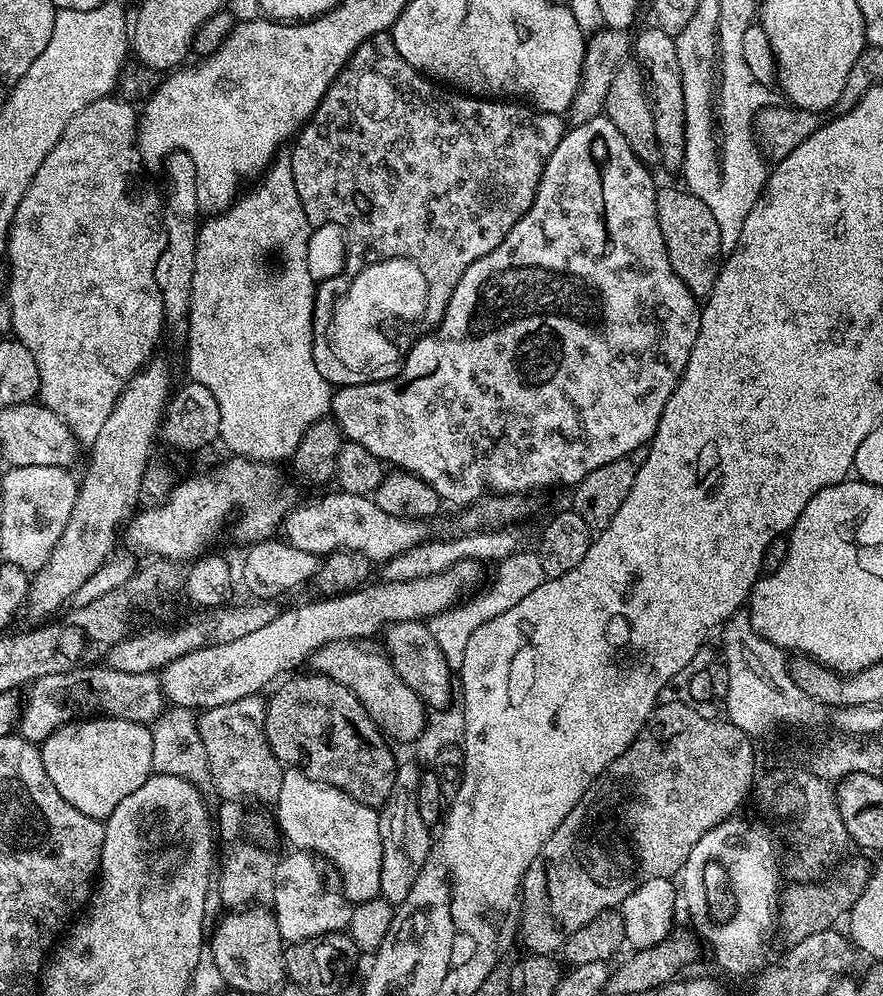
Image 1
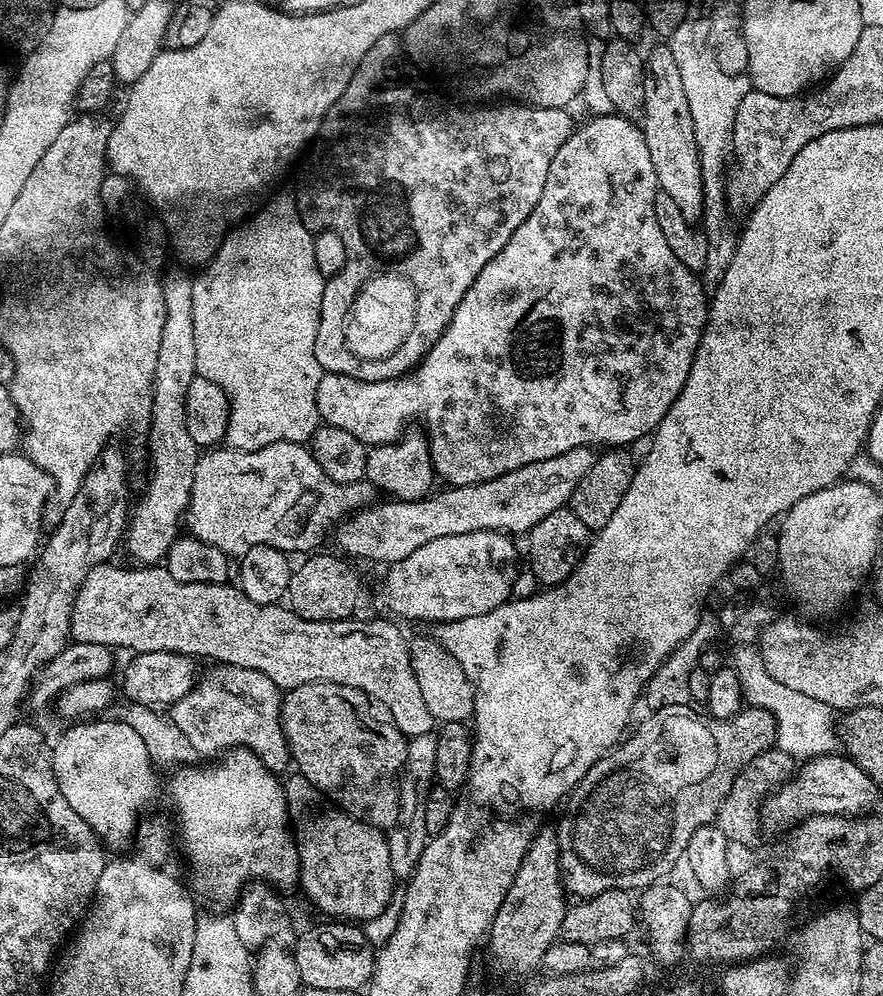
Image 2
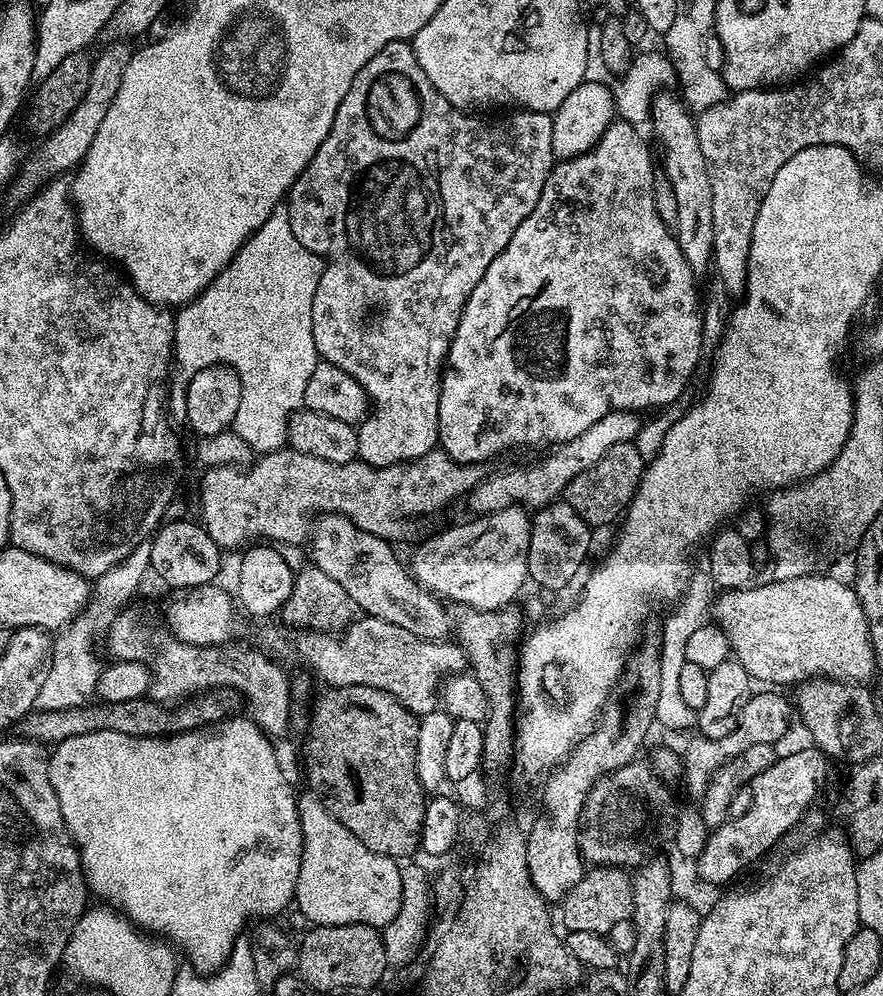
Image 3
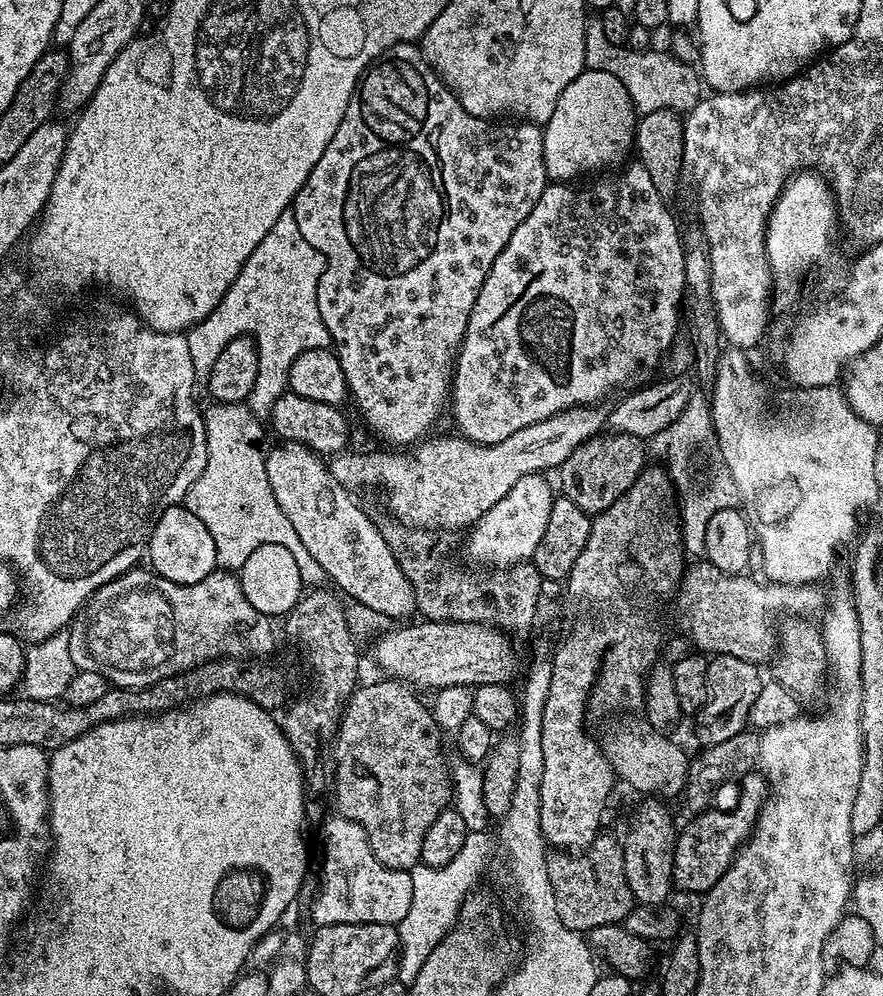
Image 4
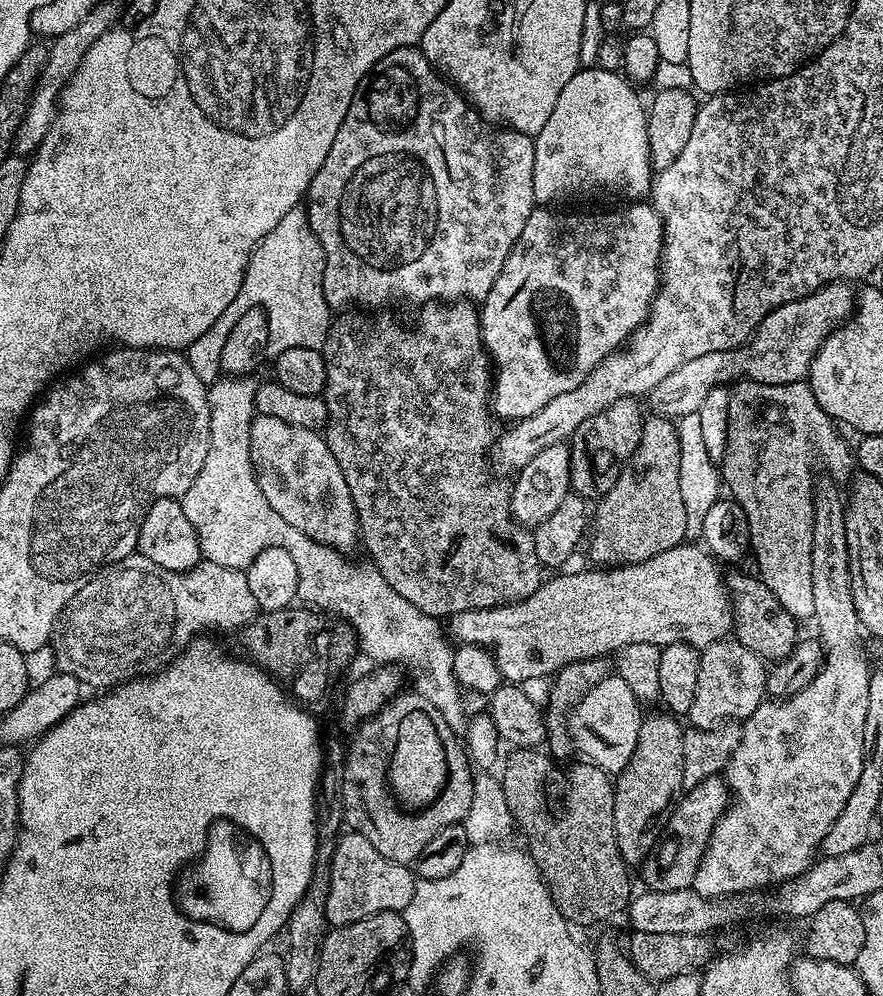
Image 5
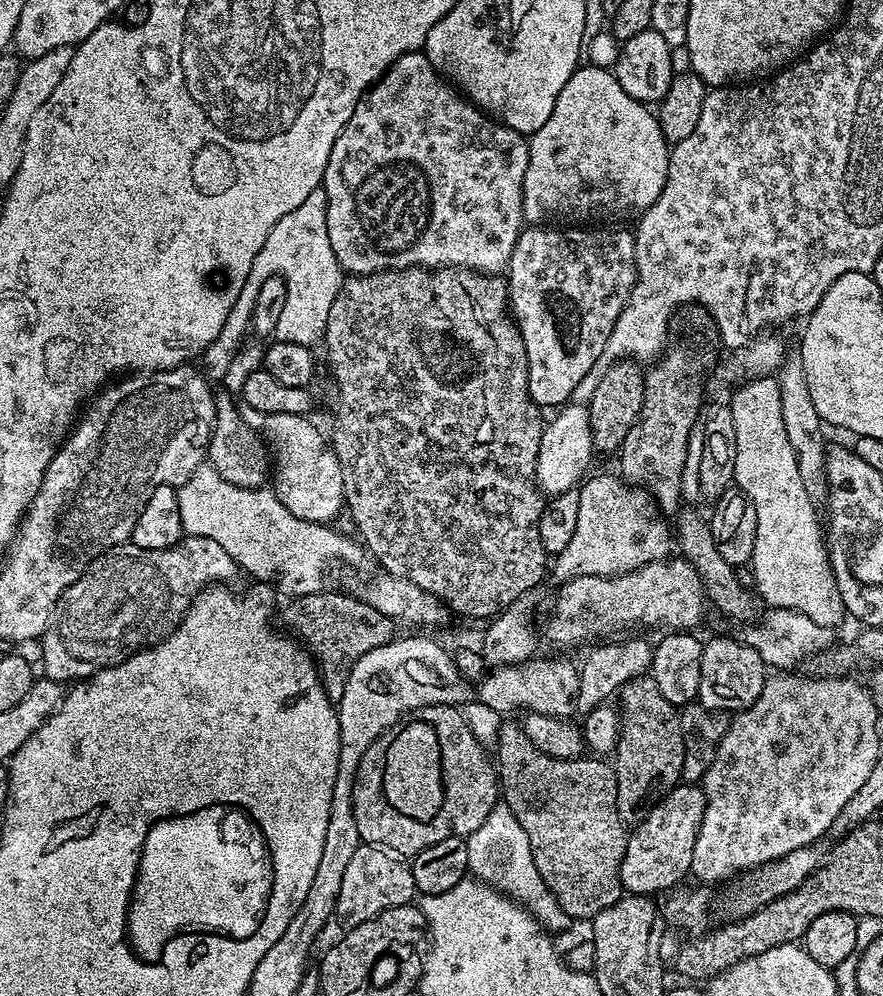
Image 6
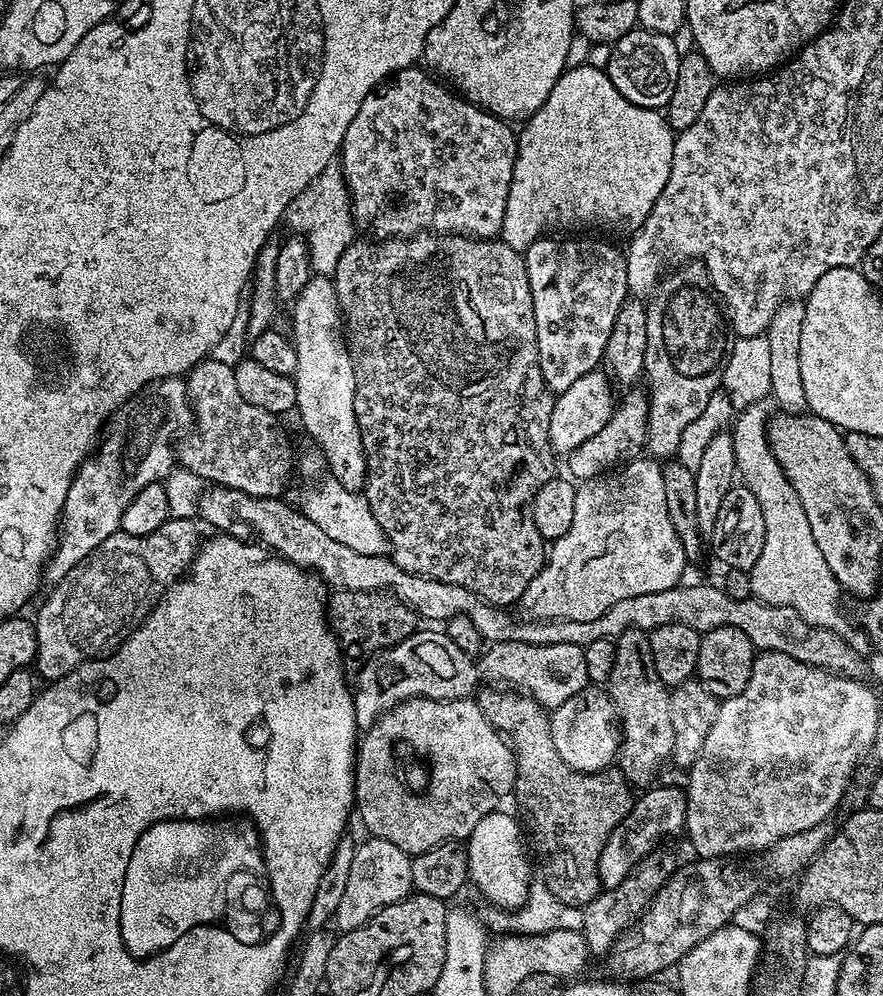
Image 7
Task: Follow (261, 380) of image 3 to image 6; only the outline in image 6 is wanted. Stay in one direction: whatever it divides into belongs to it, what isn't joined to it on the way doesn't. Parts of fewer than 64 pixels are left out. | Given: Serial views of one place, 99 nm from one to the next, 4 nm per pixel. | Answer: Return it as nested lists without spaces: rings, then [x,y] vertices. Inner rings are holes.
[[[322,190],[312,192],[302,206],[278,218],[278,226],[274,226],[266,242],[262,242],[262,250],[258,250],[258,258],[254,258],[250,266],[246,286],[242,286],[242,294],[238,294],[234,310],[230,310],[226,317],[226,326],[222,326],[218,338],[214,338],[214,342],[210,342],[208,349],[202,353],[202,372],[209,381],[223,381],[232,356],[249,331],[258,290],[262,290],[262,282],[271,276],[283,276],[286,286],[286,306],[282,306],[275,339],[309,346],[323,341],[330,306],[334,306],[334,298],[338,298],[338,290],[346,276],[334,254],[334,246],[330,246],[330,234],[326,234],[326,194]]]

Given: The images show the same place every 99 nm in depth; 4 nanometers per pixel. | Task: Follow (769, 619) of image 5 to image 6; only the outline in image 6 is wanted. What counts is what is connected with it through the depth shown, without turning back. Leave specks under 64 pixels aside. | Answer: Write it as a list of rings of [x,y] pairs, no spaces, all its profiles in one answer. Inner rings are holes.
[[[688,506],[675,517],[674,520],[674,540],[678,545],[678,552],[683,559],[690,562],[696,570],[698,576],[702,578],[704,595],[707,599],[732,620],[744,620],[752,622],[757,619],[756,604],[758,596],[753,589],[747,589],[738,582],[736,569],[726,558],[722,558],[716,545],[716,539],[712,533],[712,525],[707,519],[704,520],[695,512],[695,507]]]

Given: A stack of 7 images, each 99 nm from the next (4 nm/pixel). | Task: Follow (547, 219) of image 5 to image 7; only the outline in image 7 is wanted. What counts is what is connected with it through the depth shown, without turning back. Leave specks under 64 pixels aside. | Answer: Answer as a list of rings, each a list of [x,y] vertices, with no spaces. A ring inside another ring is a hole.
[[[541,238],[534,241],[529,248],[523,253],[526,274],[530,278],[530,294],[534,298],[534,322],[536,323],[536,337],[538,338],[538,358],[540,359],[540,369],[542,378],[546,386],[553,394],[559,394],[570,390],[578,378],[593,371],[603,361],[606,342],[610,338],[610,330],[614,330],[614,318],[618,318],[618,310],[624,305],[625,300],[629,299],[628,279],[626,278],[626,255],[620,252],[612,244],[607,244],[607,239],[592,238],[596,240],[580,240],[584,238],[572,238],[576,240],[564,240],[568,238]]]

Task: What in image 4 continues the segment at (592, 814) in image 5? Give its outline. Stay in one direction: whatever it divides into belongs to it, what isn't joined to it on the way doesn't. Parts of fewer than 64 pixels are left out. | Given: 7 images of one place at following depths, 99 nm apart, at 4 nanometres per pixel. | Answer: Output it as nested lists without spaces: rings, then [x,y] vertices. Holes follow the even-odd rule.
[[[597,835],[589,848],[575,854],[556,850],[548,856],[550,886],[554,890],[558,918],[562,918],[570,930],[581,934],[587,934],[594,926],[623,922],[634,907],[630,882],[626,882],[621,841],[604,835]]]

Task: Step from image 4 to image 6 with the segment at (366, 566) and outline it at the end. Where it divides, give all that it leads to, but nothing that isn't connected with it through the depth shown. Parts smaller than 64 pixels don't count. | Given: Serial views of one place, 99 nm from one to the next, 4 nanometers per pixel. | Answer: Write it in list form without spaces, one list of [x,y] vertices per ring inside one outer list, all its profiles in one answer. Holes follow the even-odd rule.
[[[247,406],[240,408],[245,426],[260,435],[270,453],[270,487],[277,498],[306,522],[328,524],[345,507],[342,466],[332,450],[329,437],[311,424],[308,416],[298,414],[262,414]]]

